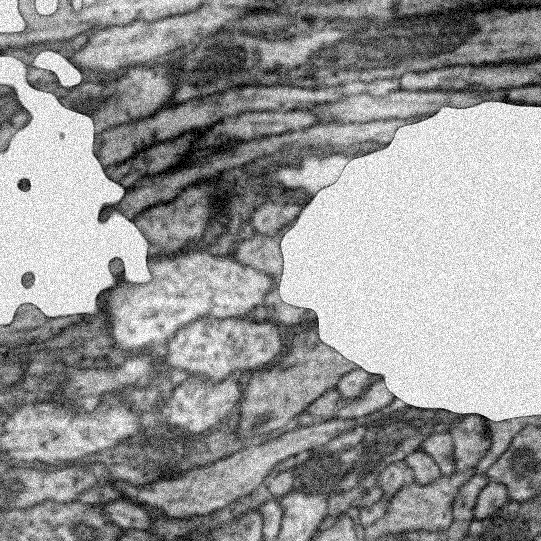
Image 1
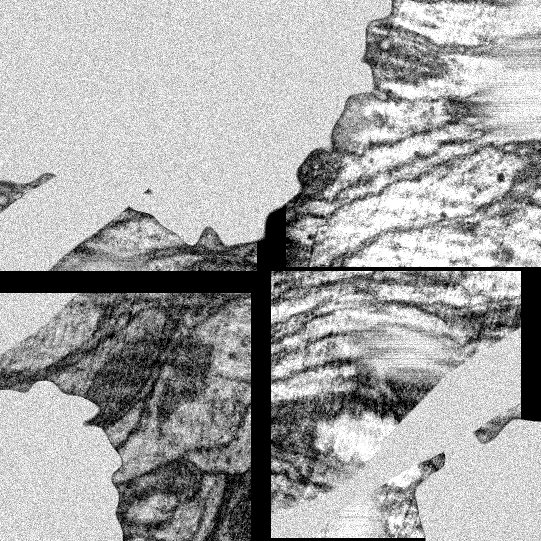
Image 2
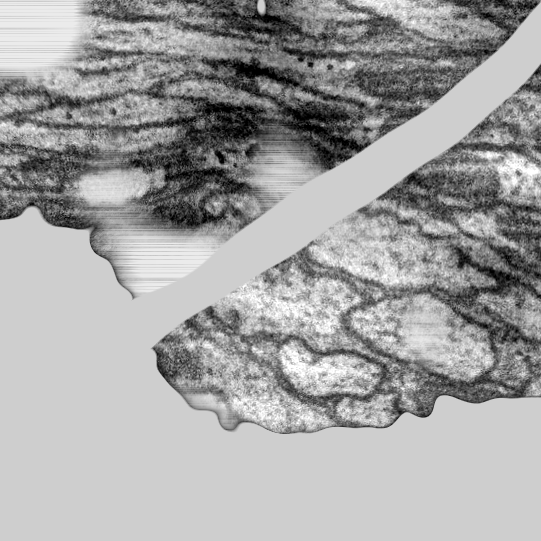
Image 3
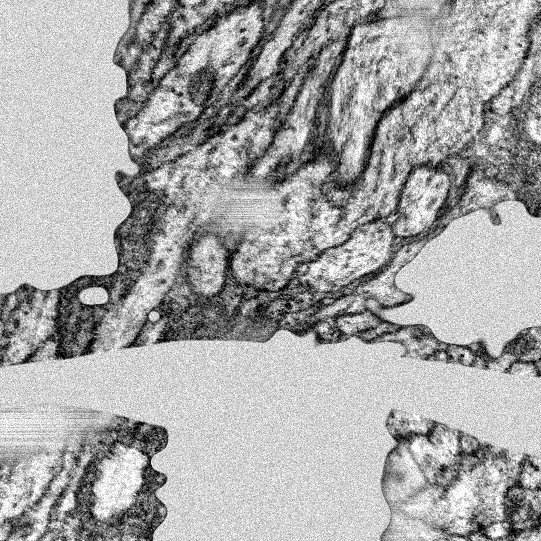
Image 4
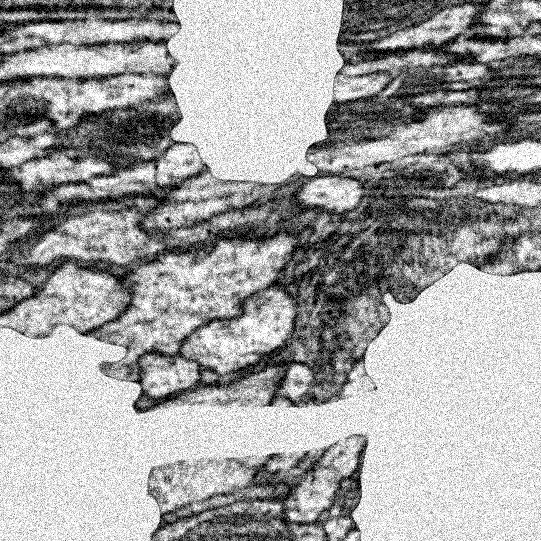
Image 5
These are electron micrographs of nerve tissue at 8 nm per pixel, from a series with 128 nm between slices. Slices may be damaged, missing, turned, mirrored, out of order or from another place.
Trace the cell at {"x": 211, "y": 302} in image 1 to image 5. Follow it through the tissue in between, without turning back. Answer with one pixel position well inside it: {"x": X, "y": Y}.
{"x": 76, "y": 299}

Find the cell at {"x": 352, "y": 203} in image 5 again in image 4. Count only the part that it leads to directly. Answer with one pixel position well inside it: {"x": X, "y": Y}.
{"x": 207, "y": 266}

